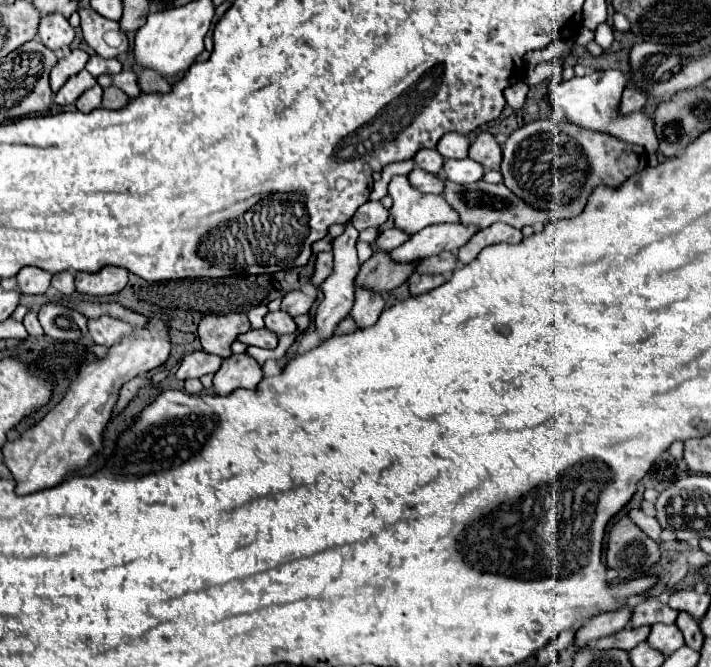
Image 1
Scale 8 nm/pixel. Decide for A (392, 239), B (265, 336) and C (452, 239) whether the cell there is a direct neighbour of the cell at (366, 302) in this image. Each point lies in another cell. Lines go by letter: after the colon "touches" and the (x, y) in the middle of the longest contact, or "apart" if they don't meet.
A: apart
B: apart
C: apart

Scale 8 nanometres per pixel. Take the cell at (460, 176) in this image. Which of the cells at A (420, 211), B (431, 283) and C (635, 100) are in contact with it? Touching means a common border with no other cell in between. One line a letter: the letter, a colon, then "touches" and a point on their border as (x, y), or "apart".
A: apart
B: apart
C: apart

